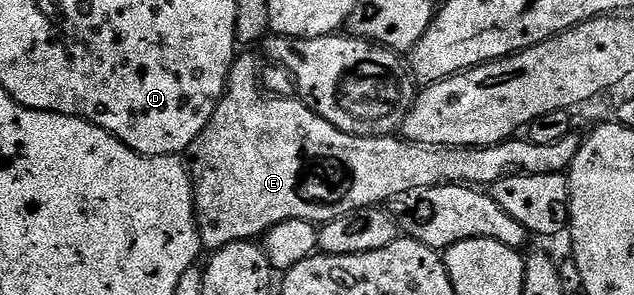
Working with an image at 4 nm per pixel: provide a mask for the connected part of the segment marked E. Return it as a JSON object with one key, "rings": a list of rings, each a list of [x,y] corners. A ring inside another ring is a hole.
{"rings":[[[241,54],[233,59],[232,68],[228,70],[228,81],[224,88],[224,93],[220,97],[220,103],[214,109],[206,129],[202,129],[200,136],[188,146],[186,152],[186,166],[188,174],[192,177],[192,196],[196,206],[196,229],[200,234],[201,248],[208,253],[221,251],[231,243],[255,240],[282,221],[301,219],[302,221],[323,225],[329,223],[332,219],[349,215],[351,211],[363,211],[366,207],[384,205],[387,199],[388,202],[394,201],[402,193],[410,193],[414,189],[439,187],[442,183],[475,185],[477,188],[484,189],[493,183],[502,181],[506,177],[514,177],[515,175],[558,175],[567,172],[568,168],[571,167],[582,142],[581,136],[578,137],[576,133],[570,133],[566,137],[562,137],[562,141],[550,141],[550,145],[534,145],[526,137],[513,137],[493,147],[421,147],[418,143],[409,143],[400,137],[377,137],[371,139],[361,135],[351,135],[345,131],[338,130],[334,125],[330,125],[330,121],[323,119],[317,111],[313,111],[299,98],[279,98],[266,93],[265,88],[262,86],[261,65],[259,67],[256,64],[254,56],[243,55]]]}

